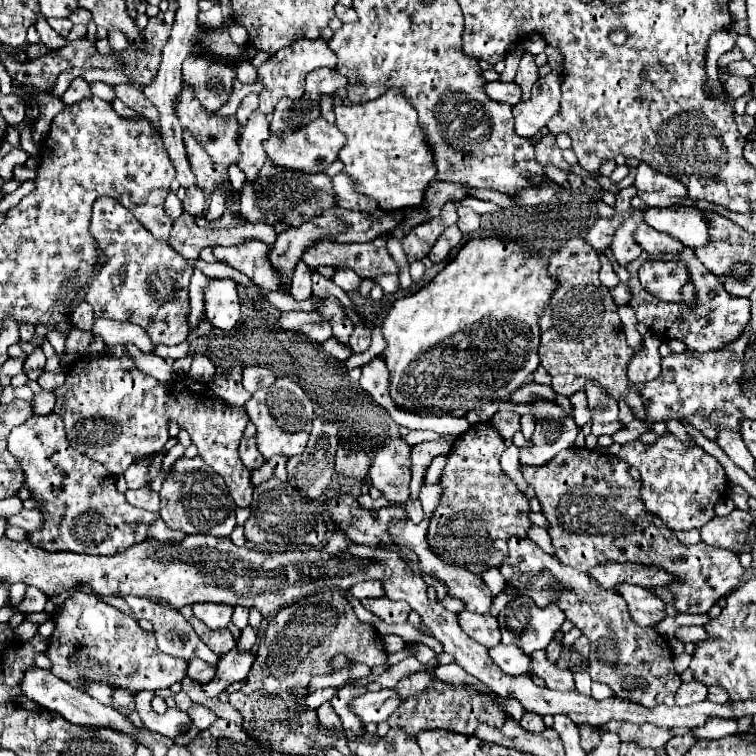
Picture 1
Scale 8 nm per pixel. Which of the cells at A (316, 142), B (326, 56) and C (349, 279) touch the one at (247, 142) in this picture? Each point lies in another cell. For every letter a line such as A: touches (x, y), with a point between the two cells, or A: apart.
A: touches (264, 146)
B: touches (263, 113)
C: apart

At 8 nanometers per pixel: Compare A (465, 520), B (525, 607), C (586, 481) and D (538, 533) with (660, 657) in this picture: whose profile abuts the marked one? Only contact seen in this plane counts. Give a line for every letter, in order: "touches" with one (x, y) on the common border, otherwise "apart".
A: touches (507, 547)
B: touches (561, 609)
C: touches (568, 565)
D: touches (538, 545)

